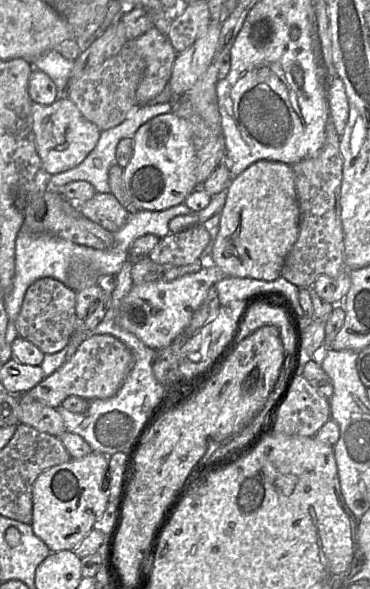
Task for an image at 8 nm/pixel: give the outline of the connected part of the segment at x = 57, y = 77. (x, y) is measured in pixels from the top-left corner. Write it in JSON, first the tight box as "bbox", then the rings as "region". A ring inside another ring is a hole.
{"bbox":[31,49,73,96],"region":[[[52,49],[31,61],[34,69],[45,72],[55,83],[59,96],[65,91],[71,79],[73,61],[64,58],[58,49]]]}

